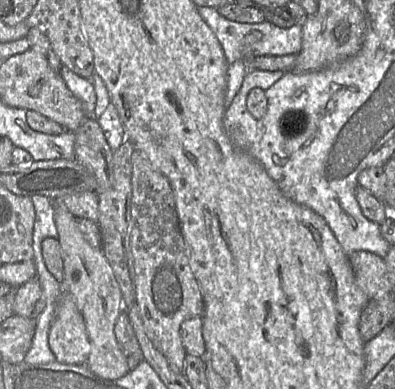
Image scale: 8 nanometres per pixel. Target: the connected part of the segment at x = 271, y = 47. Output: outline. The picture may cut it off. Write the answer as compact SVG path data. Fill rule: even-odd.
M268 22L260 26L264 32L263 48L254 51L254 56L298 54L302 47L302 26L296 24L289 30L279 31L276 25Z

